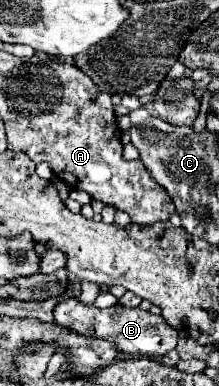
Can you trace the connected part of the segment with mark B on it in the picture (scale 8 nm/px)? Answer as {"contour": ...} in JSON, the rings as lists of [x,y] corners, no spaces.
{"contour":[[[66,298],[58,302],[58,306],[54,308],[54,320],[56,324],[64,328],[72,328],[82,336],[94,336],[94,338],[108,340],[120,352],[132,354],[132,356],[152,356],[152,358],[164,356],[166,352],[174,350],[178,342],[178,332],[172,326],[168,326],[162,316],[154,316],[140,308],[126,308],[120,304],[98,310],[96,306],[86,306],[78,302],[76,298]]]}

